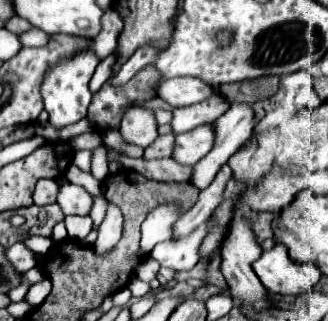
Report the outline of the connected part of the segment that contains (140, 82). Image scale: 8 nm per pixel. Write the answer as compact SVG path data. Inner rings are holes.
M148 65L148 69L140 69L128 85L108 85L106 81L100 91L94 93L88 107L88 119L94 123L96 131L104 133L118 129L128 107L152 99L152 85L156 85L156 81L160 81L160 73L156 73L152 65Z

